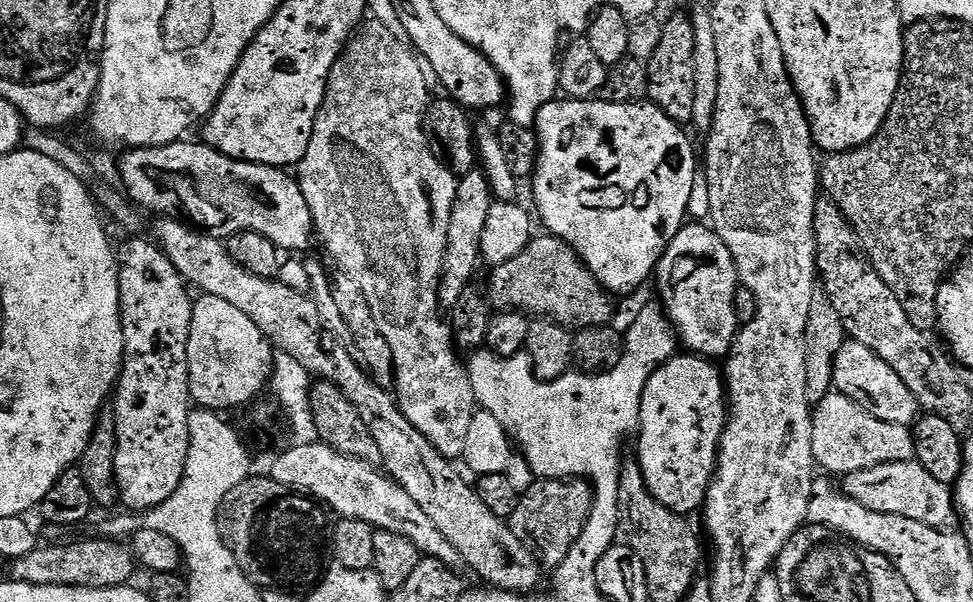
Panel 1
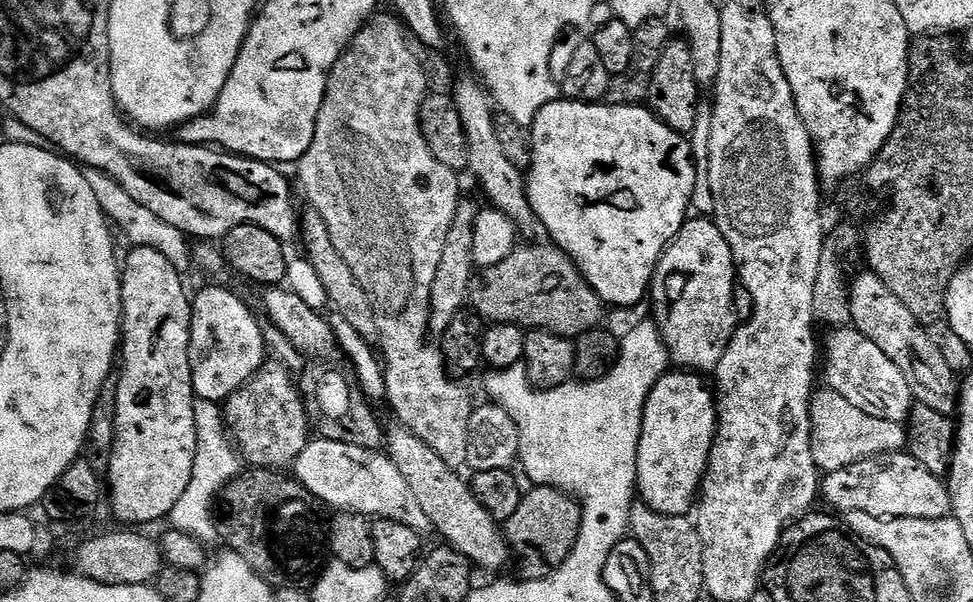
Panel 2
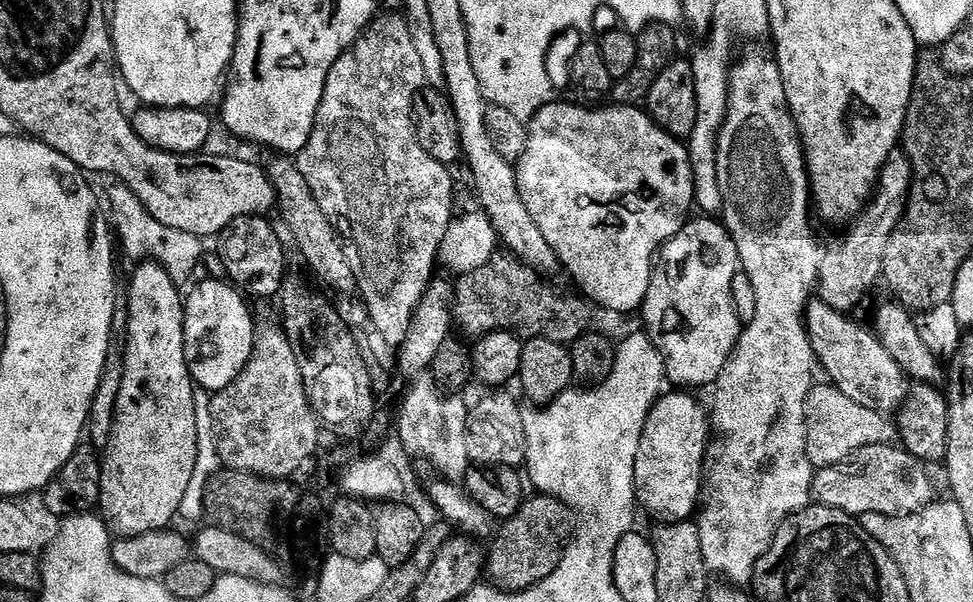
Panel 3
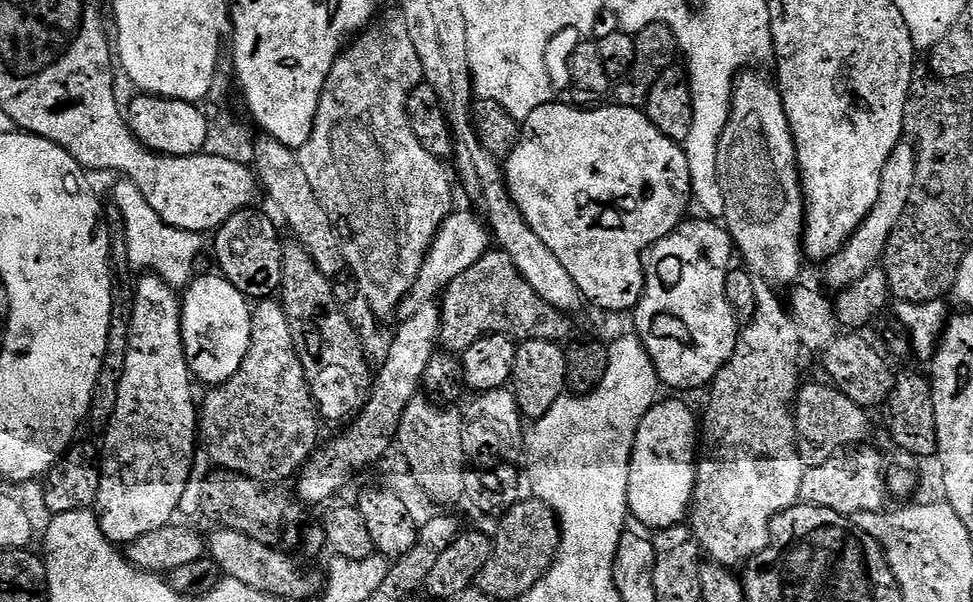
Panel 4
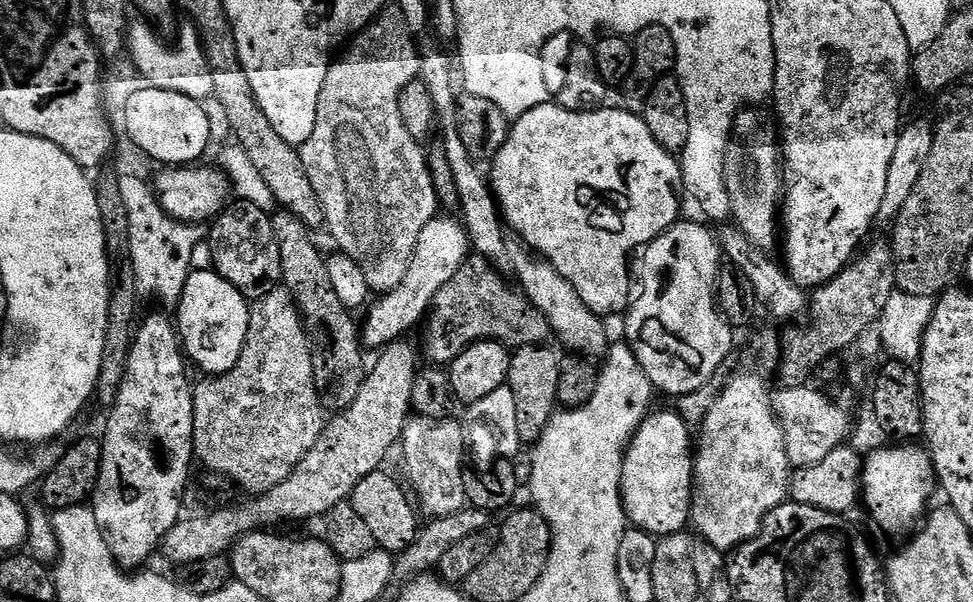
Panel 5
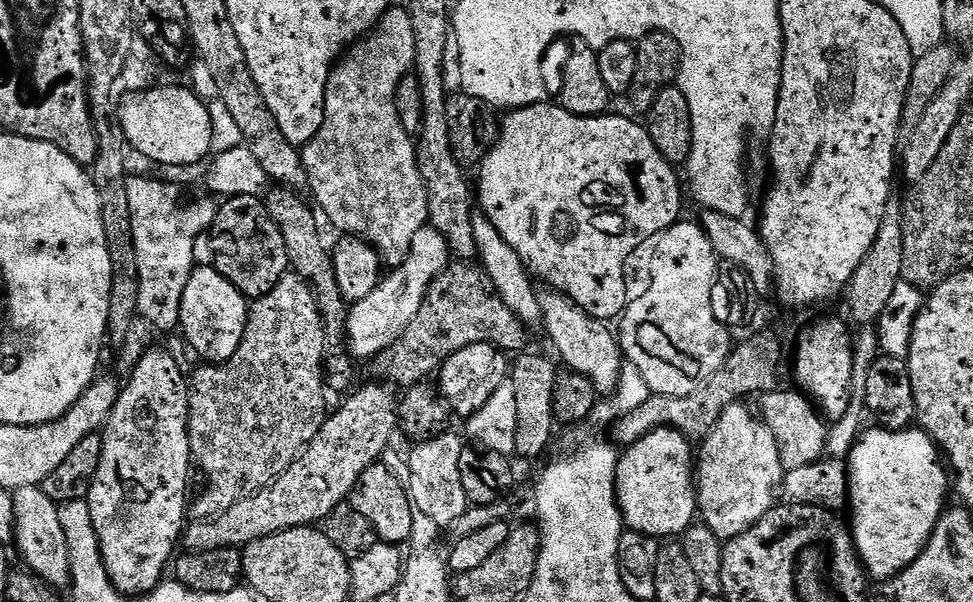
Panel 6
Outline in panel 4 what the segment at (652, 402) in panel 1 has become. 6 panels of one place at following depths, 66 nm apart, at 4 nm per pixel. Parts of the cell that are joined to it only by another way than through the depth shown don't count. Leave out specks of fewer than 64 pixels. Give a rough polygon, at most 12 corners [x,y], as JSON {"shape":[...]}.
{"shape":[[653,404],[632,451],[628,511],[651,530],[689,519],[698,416]]}

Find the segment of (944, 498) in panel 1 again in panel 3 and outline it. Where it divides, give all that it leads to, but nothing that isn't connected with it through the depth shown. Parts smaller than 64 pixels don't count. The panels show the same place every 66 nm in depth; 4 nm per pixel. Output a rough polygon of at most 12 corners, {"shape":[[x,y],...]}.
{"shape":[[895,443],[815,469],[812,500],[854,517],[933,503],[929,469]]}

